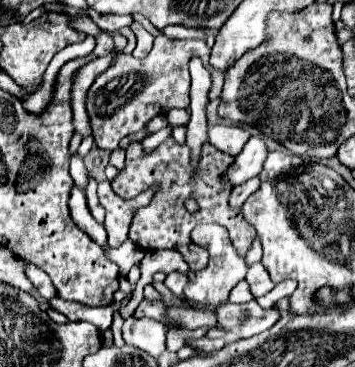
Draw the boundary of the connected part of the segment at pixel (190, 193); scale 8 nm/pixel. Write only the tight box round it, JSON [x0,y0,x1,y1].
[111,138,255,254]

